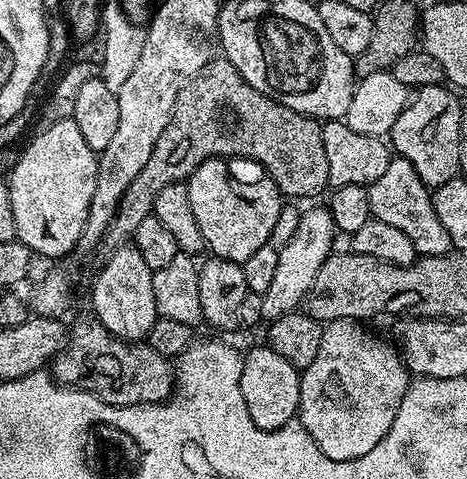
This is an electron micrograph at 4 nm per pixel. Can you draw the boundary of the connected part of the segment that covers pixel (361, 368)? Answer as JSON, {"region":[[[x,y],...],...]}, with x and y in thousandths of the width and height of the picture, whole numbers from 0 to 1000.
{"region":[[[722,666],[696,676],[685,704],[685,729],[677,735],[668,762],[645,768],[642,775],[642,829],[649,837],[690,833],[681,841],[681,891],[690,900],[675,898],[670,912],[681,923],[685,946],[722,967],[779,954],[779,946],[805,937],[805,929],[822,921],[831,896],[839,896],[839,879],[848,879],[848,856],[842,848],[792,850],[792,833],[857,835],[882,797],[882,785],[861,754],[854,727],[842,714],[835,718],[818,708],[799,708],[775,683],[782,681],[769,678],[756,666]]]}

